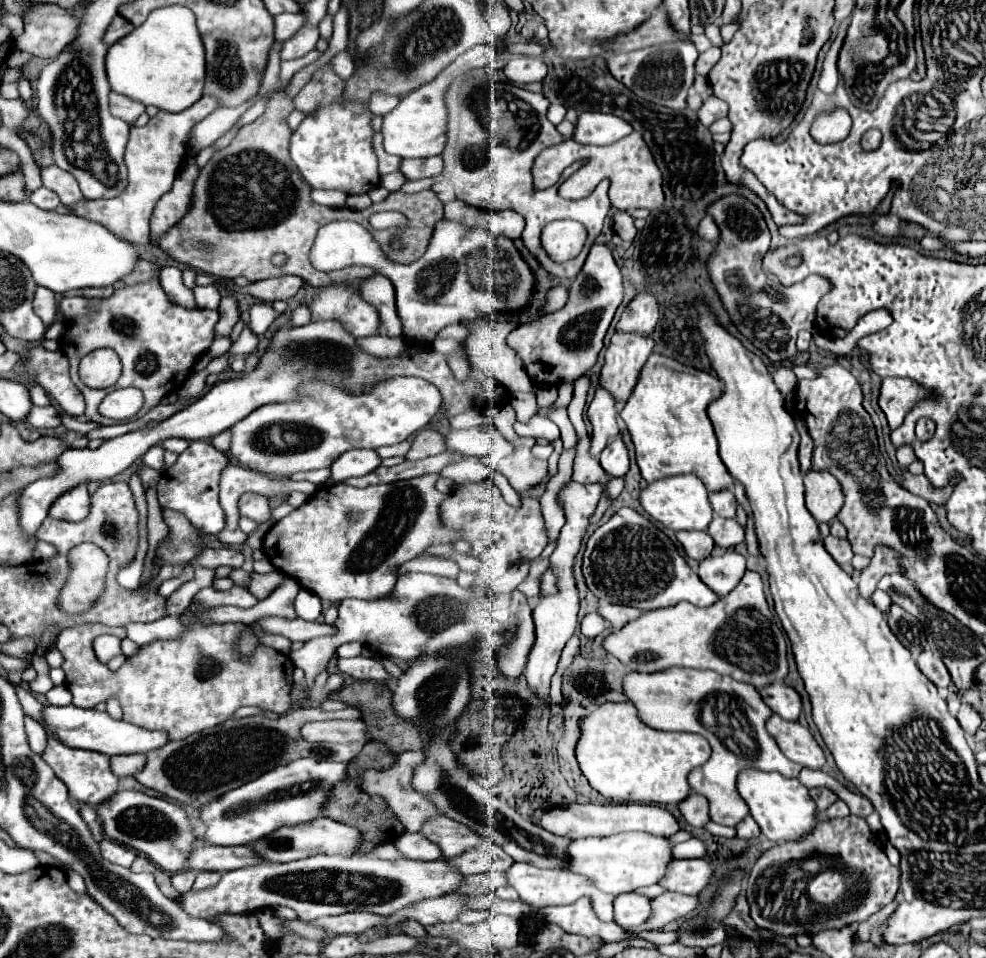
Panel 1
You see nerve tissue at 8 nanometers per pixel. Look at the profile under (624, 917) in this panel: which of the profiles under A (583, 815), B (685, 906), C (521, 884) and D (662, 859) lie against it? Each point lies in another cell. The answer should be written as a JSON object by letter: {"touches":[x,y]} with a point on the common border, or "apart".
{"A":"apart","B":{"touches":[651,913]},"C":{"touches":[613,907]},"D":{"touches":[625,893]}}

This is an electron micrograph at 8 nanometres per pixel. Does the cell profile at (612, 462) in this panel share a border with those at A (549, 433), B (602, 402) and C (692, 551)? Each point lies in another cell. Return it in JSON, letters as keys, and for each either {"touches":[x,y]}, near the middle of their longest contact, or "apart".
{"A":"apart","B":{"touches":[607,445]},"C":"apart"}

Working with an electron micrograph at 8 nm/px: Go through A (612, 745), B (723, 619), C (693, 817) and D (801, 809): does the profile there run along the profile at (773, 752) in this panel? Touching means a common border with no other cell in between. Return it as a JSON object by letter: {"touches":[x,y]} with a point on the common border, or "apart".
{"A":{"touches":[676,731]},"B":{"touches":[698,669]},"C":{"touches":[707,802]},"D":{"touches":[759,770]}}

